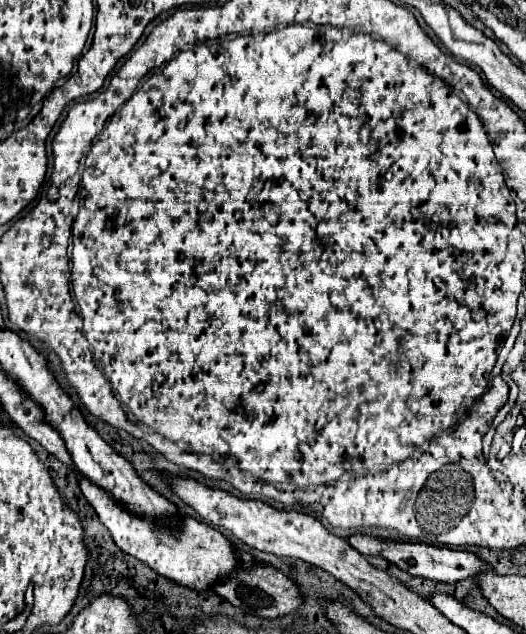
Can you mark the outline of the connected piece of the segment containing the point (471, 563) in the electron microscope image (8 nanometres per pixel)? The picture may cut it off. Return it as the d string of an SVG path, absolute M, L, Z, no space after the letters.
M355 534L355 536L349 536L349 544L361 554L373 554L373 556L387 558L389 562L397 564L401 570L409 572L411 576L421 576L421 578L429 578L429 580L437 580L437 582L459 582L459 580L473 578L481 572L491 570L491 566L473 552L437 548L437 546L423 544L423 542L383 542L373 536Z

